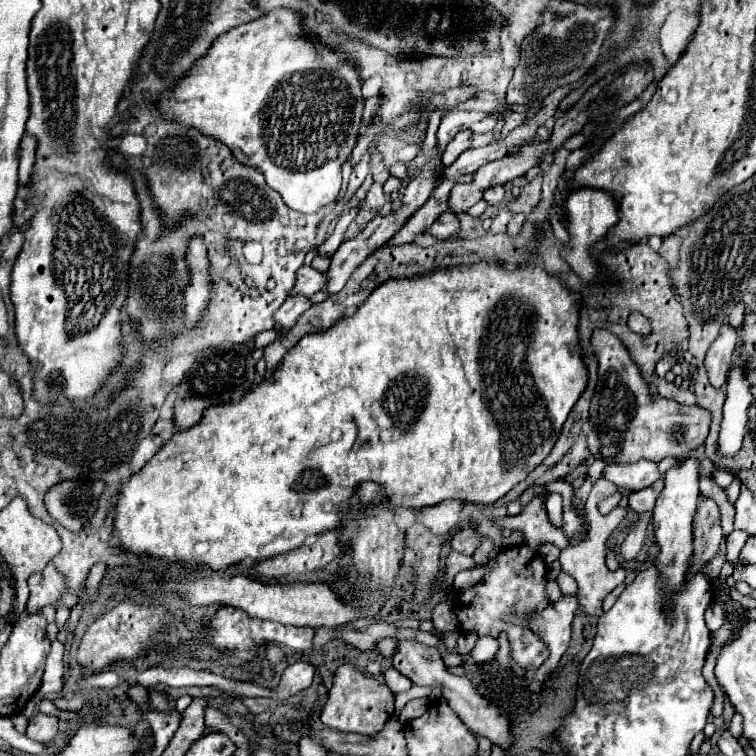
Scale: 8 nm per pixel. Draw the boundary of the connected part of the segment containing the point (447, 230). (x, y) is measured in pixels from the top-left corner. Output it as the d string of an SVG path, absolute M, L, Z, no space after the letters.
M445 211L435 225L431 225L429 233L437 239L437 241L449 241L449 239L457 239L459 237L459 219L455 213Z

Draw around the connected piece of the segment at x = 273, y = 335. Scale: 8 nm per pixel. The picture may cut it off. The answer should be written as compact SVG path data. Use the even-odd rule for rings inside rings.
M272 329L259 333L255 337L254 349L261 348L264 349L269 343L272 343L276 339L279 339L283 336L282 332L277 329Z

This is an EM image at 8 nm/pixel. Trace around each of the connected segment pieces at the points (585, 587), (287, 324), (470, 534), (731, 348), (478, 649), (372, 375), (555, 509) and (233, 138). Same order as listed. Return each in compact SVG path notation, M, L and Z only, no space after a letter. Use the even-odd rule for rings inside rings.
M599 477L595 483L593 483L593 491L591 495L587 497L585 501L585 511L589 511L589 539L579 543L579 545L567 545L563 551L561 551L561 557L559 557L559 563L563 567L565 573L569 573L571 577L575 577L577 585L579 585L579 605L585 613L589 615L601 615L601 601L605 599L607 593L611 593L615 587L619 587L626 578L626 571L623 568L619 568L617 571L612 572L605 567L605 541L607 537L619 527L619 525L626 519L627 509L617 506L607 515L601 515L599 513L599 503L607 497L611 497L615 493L615 485L611 481L607 481L605 477Z
M295 293L291 297L287 297L287 301L277 309L275 313L275 321L277 321L277 327L283 329L283 331L289 331L295 321L299 319L299 315L303 311L307 311L311 307L311 299L307 299L305 295L301 293Z
M465 527L465 529L457 531L457 533L452 536L451 547L459 553L472 556L473 551L475 551L477 545L479 545L479 541L481 541L481 537L477 537L471 527Z
M723 323L719 337L707 351L705 367L709 373L709 383L718 390L722 389L727 381L727 369L731 367L731 357L735 355L735 341L737 329L733 329L729 323Z
M485 635L485 637L479 637L479 639L477 639L477 643L475 643L473 651L471 651L471 657L473 657L477 663L489 661L489 659L495 657L497 649L499 649L497 639L491 637L491 635Z
M479 263L473 267L435 271L423 277L389 279L381 285L381 289L375 289L375 295L369 295L369 299L351 317L343 317L323 333L305 335L291 351L287 351L281 367L275 371L273 383L257 385L253 393L247 393L237 403L207 409L197 425L169 439L157 455L139 473L135 473L127 485L121 487L115 505L113 535L127 553L187 565L197 563L219 571L241 561L271 559L301 547L311 535L337 529L337 513L347 511L353 505L355 487L363 481L383 485L385 497L393 501L395 507L407 505L409 509L423 509L445 499L459 499L473 505L495 503L547 457L559 437L563 421L587 385L587 369L579 355L577 315L579 297L567 291L557 277L547 275L537 265L507 271L501 263Z
M547 493L547 497L545 497L547 501L545 501L545 507L547 507L547 511L549 511L549 519L557 525L557 527L561 527L561 495L559 493Z
M273 9L259 19L239 25L211 45L203 61L183 77L161 101L161 113L185 127L195 127L223 141L233 155L263 171L287 207L315 213L337 201L341 191L341 165L351 155L361 129L363 95L357 65L341 51L307 35L307 17L293 9Z

